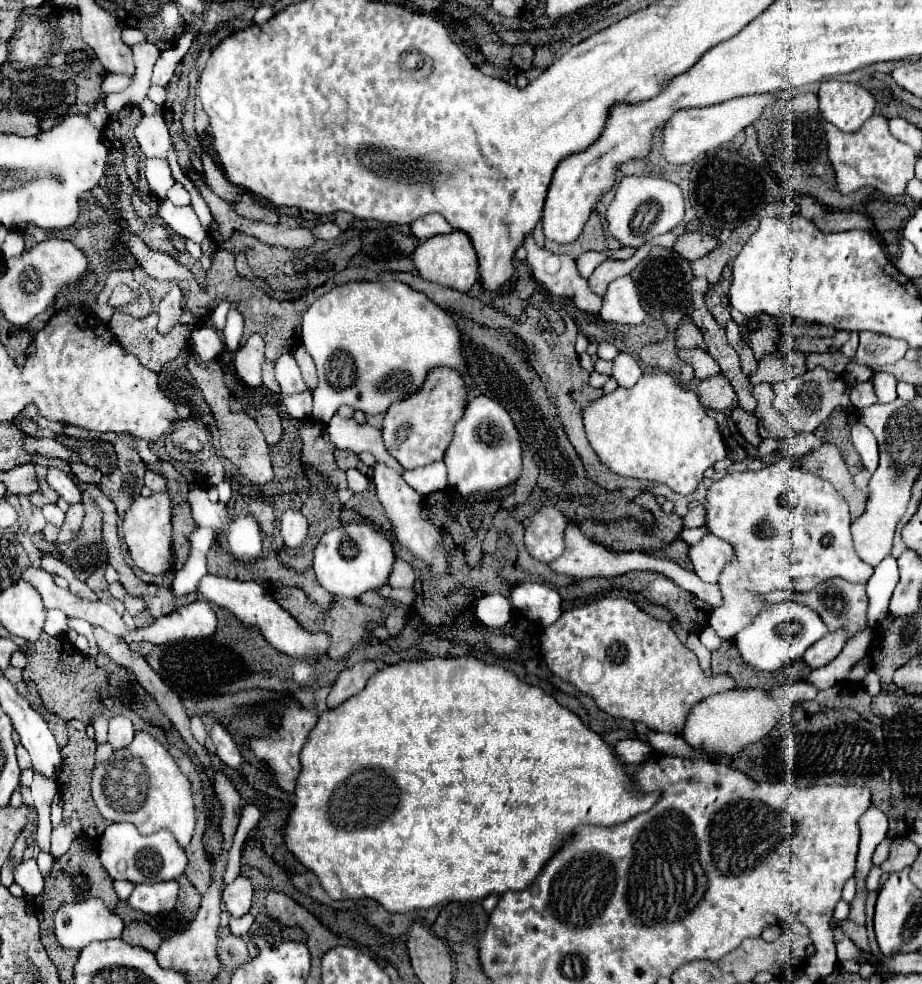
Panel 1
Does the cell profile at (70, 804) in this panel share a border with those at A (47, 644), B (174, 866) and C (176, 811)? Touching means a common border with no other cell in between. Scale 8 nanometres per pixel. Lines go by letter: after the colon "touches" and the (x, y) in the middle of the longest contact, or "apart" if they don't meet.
A: touches (78, 719)
B: touches (103, 832)
C: touches (92, 797)

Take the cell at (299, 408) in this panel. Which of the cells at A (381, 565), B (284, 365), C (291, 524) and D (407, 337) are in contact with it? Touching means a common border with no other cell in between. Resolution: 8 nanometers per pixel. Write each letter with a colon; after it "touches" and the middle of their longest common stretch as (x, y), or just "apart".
A: apart
B: touches (294, 393)
C: apart
D: touches (313, 404)

